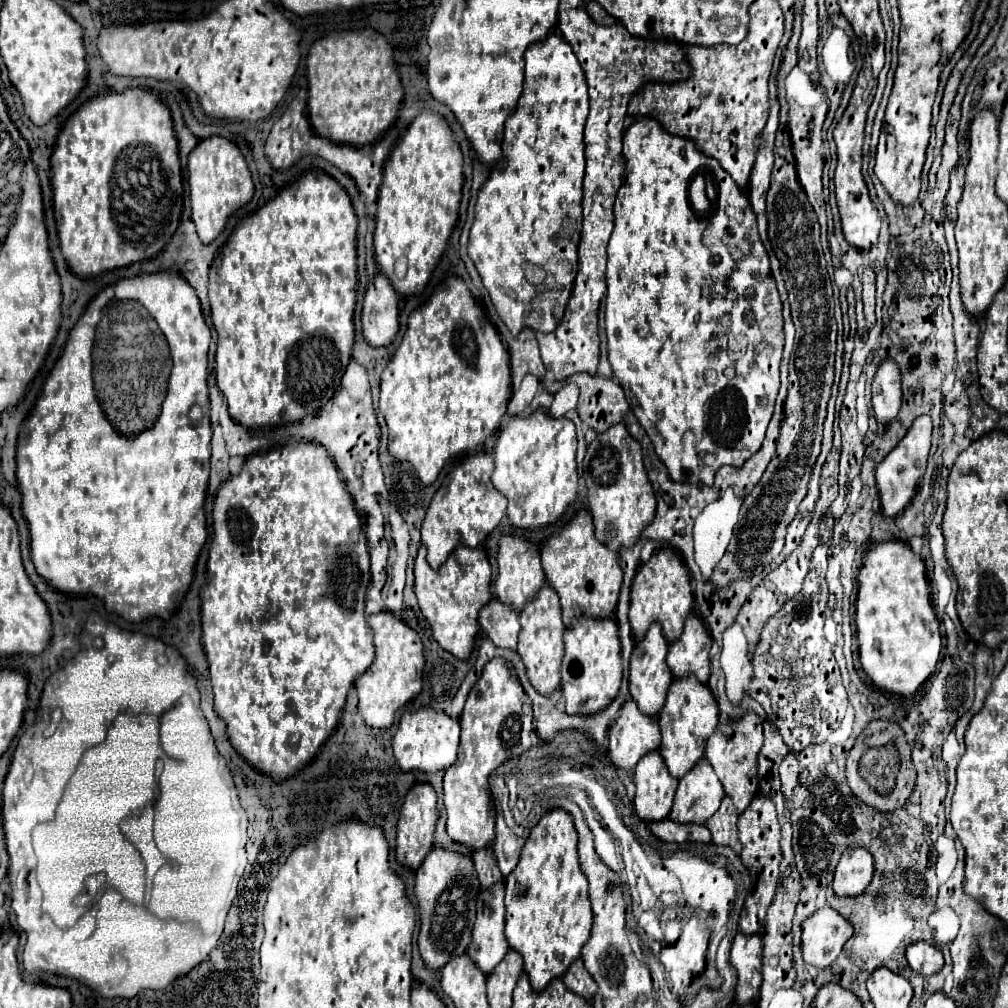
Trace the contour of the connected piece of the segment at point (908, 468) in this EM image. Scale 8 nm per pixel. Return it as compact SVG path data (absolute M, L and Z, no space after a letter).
M918 416L914 424L910 426L908 434L900 444L878 464L876 468L876 484L880 490L880 500L882 500L882 514L886 518L898 516L908 502L916 494L916 484L922 478L926 470L926 460L928 460L928 450L930 450L930 440L932 440L932 422L930 416Z

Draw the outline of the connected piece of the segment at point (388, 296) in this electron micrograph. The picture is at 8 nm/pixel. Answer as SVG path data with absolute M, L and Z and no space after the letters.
M374 274L374 280L368 284L364 292L362 328L364 328L364 338L370 346L386 346L394 340L398 332L398 296L384 274Z

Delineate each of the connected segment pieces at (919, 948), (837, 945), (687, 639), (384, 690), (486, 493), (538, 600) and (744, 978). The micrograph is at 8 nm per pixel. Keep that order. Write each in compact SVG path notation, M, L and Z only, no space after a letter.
M916 942L908 946L906 960L908 966L920 976L934 976L936 972L940 972L940 968L944 968L942 952L926 942Z
M824 906L802 924L802 960L816 968L830 968L852 936L848 924L836 910Z
M692 612L684 624L684 632L678 640L674 640L668 648L668 666L674 676L696 676L702 684L708 682L710 676L710 646L712 636L708 636L708 628Z
M380 610L376 614L370 614L368 624L374 634L374 648L376 658L374 664L356 678L354 686L358 692L358 710L362 718L374 726L374 728L390 728L394 724L396 712L412 700L420 688L422 688L422 670L424 670L424 646L420 642L420 636L404 624L400 618L396 618L388 610Z
M478 450L474 454L468 454L460 464L452 468L444 484L434 494L422 522L422 544L428 548L428 564L432 568L444 564L448 554L460 544L460 540L470 548L482 544L506 514L506 496L498 492L490 482L492 470L494 456L490 452Z
M544 584L540 592L524 606L520 612L520 642L518 642L518 654L522 656L522 662L528 668L528 678L536 692L548 696L560 686L560 664L564 656L564 624L560 618L560 600L558 594L550 588L550 584Z
M742 932L736 934L732 952L730 952L730 964L738 972L738 984L736 984L736 1002L748 1004L754 1002L760 984L762 984L762 936L752 934L746 936Z

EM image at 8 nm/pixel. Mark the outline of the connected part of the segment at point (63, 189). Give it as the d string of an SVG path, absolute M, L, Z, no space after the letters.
M124 88L122 92L110 90L106 94L98 94L84 102L66 122L66 126L60 130L56 138L56 146L50 158L50 182L52 182L52 200L54 200L54 218L58 226L58 238L60 238L60 250L62 256L66 258L70 270L78 276L94 276L104 270L112 270L118 266L128 266L132 262L140 262L146 258L156 256L172 238L180 224L180 214L182 214L182 172L180 172L180 160L178 160L178 142L176 142L176 132L174 132L174 122L170 108L164 100L156 98L152 92L144 88Z

